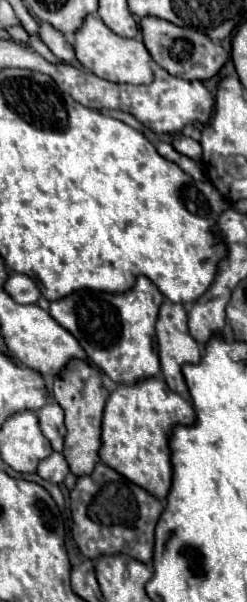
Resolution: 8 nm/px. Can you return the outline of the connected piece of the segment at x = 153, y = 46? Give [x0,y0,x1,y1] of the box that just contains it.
[139,16,229,80]

